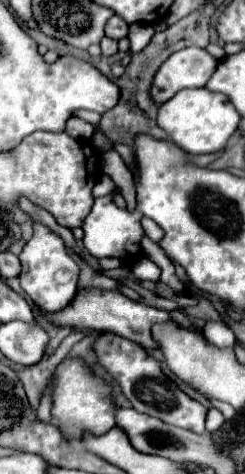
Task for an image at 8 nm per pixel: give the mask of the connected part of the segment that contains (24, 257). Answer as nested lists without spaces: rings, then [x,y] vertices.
[[[34,222],[34,236],[24,246],[20,254],[22,272],[20,272],[20,286],[24,294],[44,312],[60,312],[64,310],[72,298],[76,296],[76,282],[78,282],[78,266],[66,254],[64,242],[52,234],[46,226]]]

